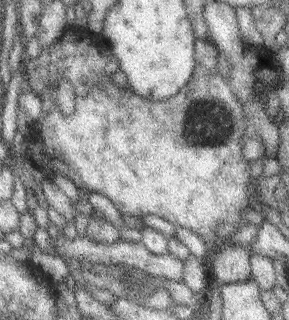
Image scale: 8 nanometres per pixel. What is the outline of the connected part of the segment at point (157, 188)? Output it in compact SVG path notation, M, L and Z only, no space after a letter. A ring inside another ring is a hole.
M84 27L68 28L55 44L41 48L36 58L22 56L20 71L24 75L24 88L37 93L41 99L41 112L30 125L26 145L32 134L39 139L41 152L37 167L46 179L62 175L88 196L91 193L104 195L120 215L139 219L144 215L156 215L174 226L188 229L204 239L205 257L211 257L220 242L213 231L215 225L222 222L236 224L237 227L244 225L241 211L257 208L258 203L251 191L251 162L241 156L246 110L217 72L217 49L201 39L195 39L193 48L195 64L190 80L176 95L153 102L112 83L110 75L117 61L99 32L91 32ZM60 79L68 81L75 93L74 109L70 115L62 115L53 100L53 85Z

